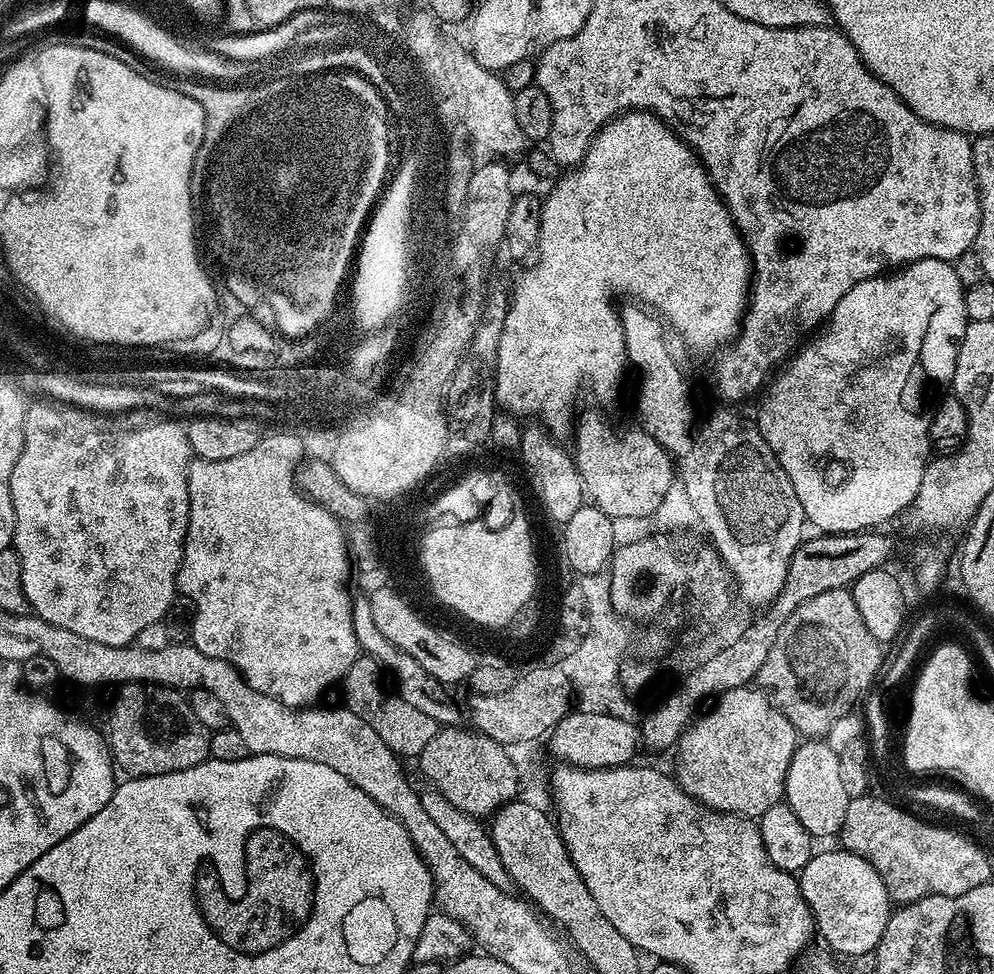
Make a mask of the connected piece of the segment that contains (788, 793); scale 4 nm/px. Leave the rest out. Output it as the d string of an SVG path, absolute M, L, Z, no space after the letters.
M808 738L797 747L786 774L784 800L792 807L794 814L798 814L798 822L806 826L813 838L835 837L846 818L849 798L841 785L839 758L840 754L835 753L823 739Z

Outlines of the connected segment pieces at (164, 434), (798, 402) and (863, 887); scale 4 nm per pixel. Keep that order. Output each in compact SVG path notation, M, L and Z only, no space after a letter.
M38 400L38 403L31 403L26 414L26 430L24 431L24 445L22 454L18 454L18 462L14 462L14 474L10 474L10 498L14 498L14 534L12 535L12 547L16 549L20 565L22 566L22 590L28 599L28 607L35 615L41 616L46 622L54 626L62 626L62 630L70 630L74 634L82 634L82 638L90 638L90 642L103 642L106 646L129 646L146 630L146 626L159 624L164 619L166 610L178 595L176 586L176 575L182 562L184 553L184 539L188 529L188 467L192 465L194 455L191 444L188 441L187 427L176 420L155 420L148 416L147 409L135 409L131 414L109 414L106 412L93 412L90 410L71 406L66 403L59 403L53 400Z
M934 258L913 260L911 264L903 265L891 274L871 276L868 280L858 282L858 286L848 291L843 296L842 302L834 306L834 310L828 315L823 327L775 373L774 379L767 385L763 393L764 401L760 404L760 413L754 417L754 423L759 428L762 438L766 438L770 450L774 450L782 470L786 470L790 478L790 486L794 486L794 494L798 494L798 502L802 502L805 521L811 527L812 524L816 527L813 529L824 534L876 530L884 526L880 524L894 519L899 512L901 515L914 502L918 494L918 486L922 486L924 469L930 463L928 452L933 451L930 438L932 413L941 395L940 388L947 389L954 378L956 346L969 321L964 305L964 290L958 282L955 267L947 260L935 260Z
M843 846L835 847L829 852L817 851L798 873L802 898L810 906L819 939L821 936L833 953L841 952L844 956L875 953L890 915L888 891L882 878L878 878L878 870L866 858Z

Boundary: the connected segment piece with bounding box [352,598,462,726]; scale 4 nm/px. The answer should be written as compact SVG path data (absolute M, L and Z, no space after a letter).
M367 598L353 599L352 617L354 618L354 634L358 638L361 653L372 660L377 660L385 673L392 672L393 678L396 679L395 691L402 699L410 702L414 710L422 710L426 718L434 718L437 725L456 726L461 723L462 708L461 705L459 708L452 701L452 696L448 693L451 692L449 685L434 678L434 674L426 674L426 670L422 670L422 665L415 658L410 658L410 654L398 650L398 646L394 646L394 642L390 642L390 638L386 638L386 634L378 630L378 626L374 623L374 614L370 614L370 602Z

